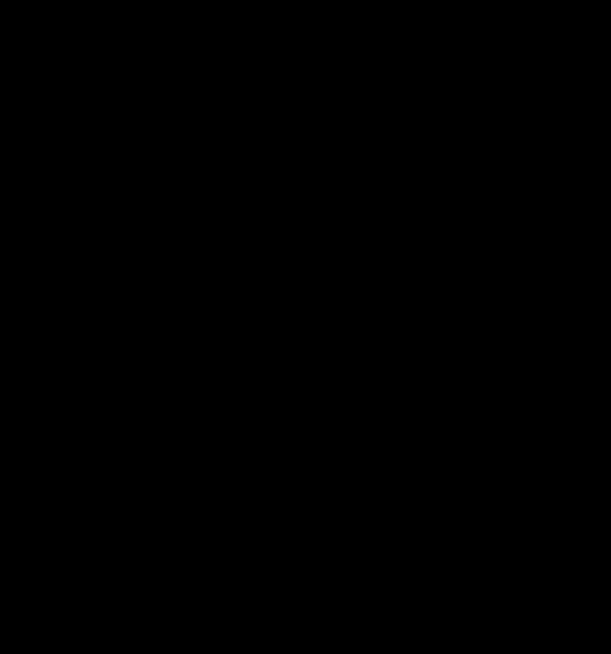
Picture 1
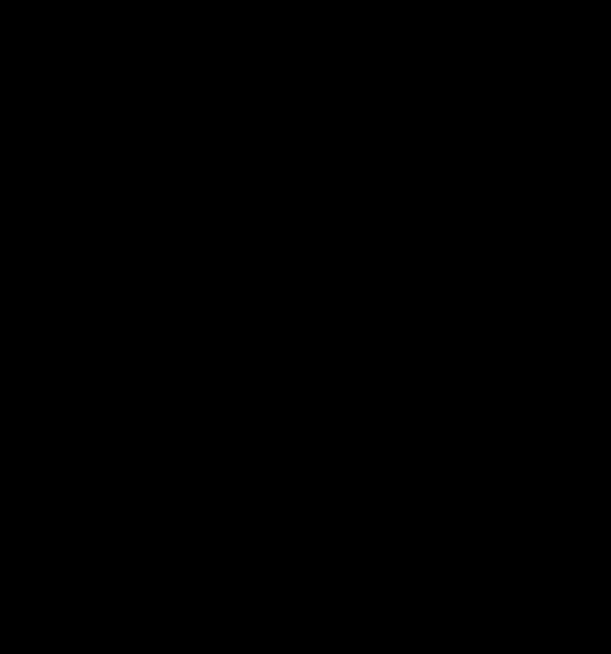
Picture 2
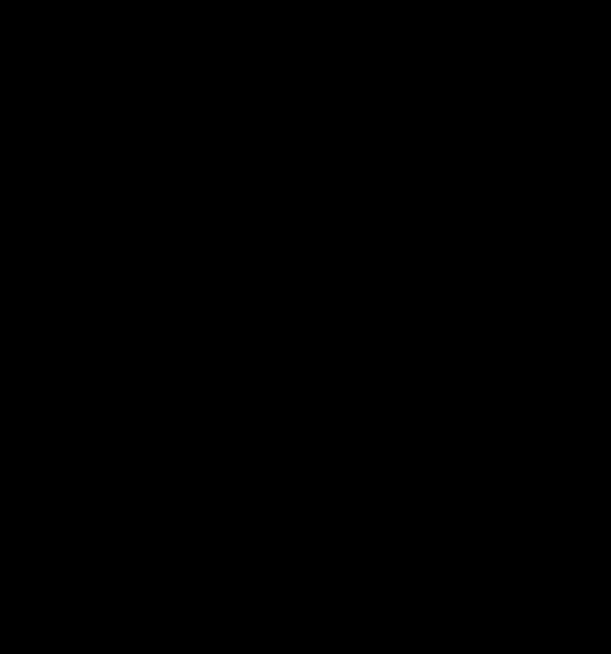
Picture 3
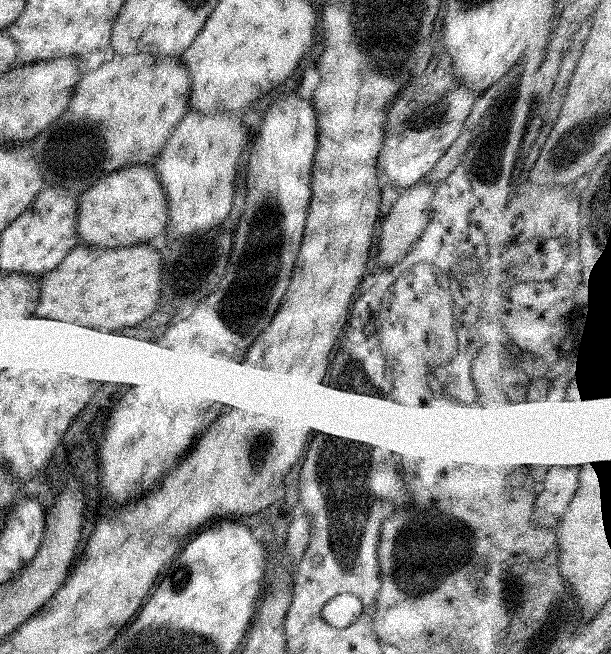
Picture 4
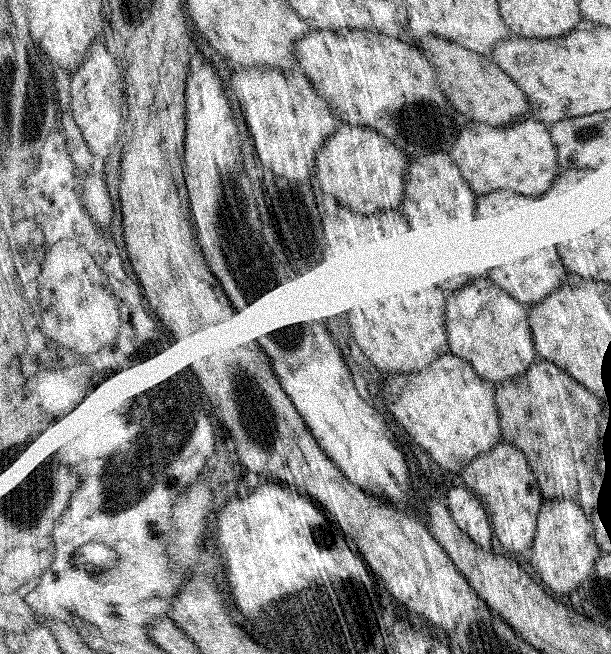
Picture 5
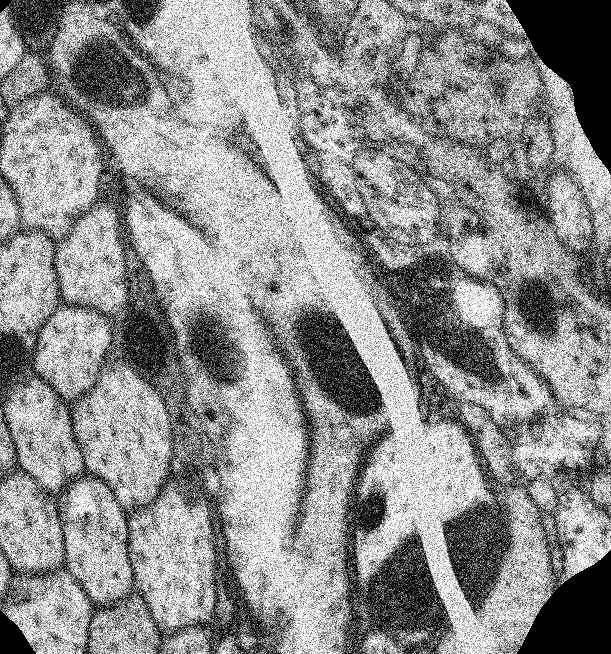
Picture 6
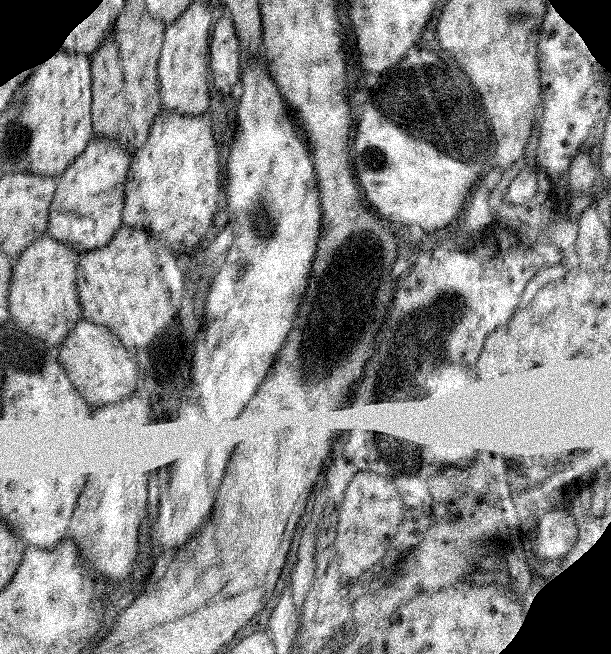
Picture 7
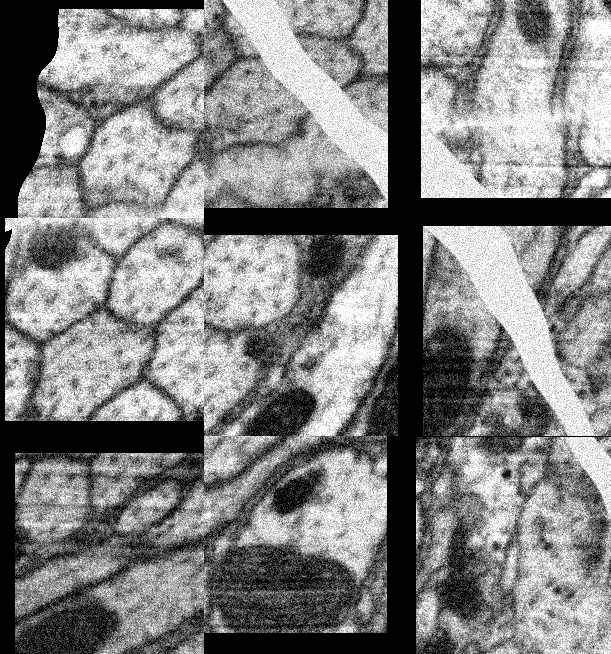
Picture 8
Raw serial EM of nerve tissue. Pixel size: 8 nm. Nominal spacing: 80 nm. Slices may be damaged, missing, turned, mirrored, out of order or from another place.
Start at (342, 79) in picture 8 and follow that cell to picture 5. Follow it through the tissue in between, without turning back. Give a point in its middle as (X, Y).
(374, 80)

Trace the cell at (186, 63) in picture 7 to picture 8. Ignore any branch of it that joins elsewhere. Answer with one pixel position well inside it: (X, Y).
(140, 413)

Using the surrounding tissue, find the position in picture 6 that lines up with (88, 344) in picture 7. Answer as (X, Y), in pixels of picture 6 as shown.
(70, 362)

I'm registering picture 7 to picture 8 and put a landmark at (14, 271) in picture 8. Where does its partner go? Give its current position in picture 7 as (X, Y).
(20, 102)

